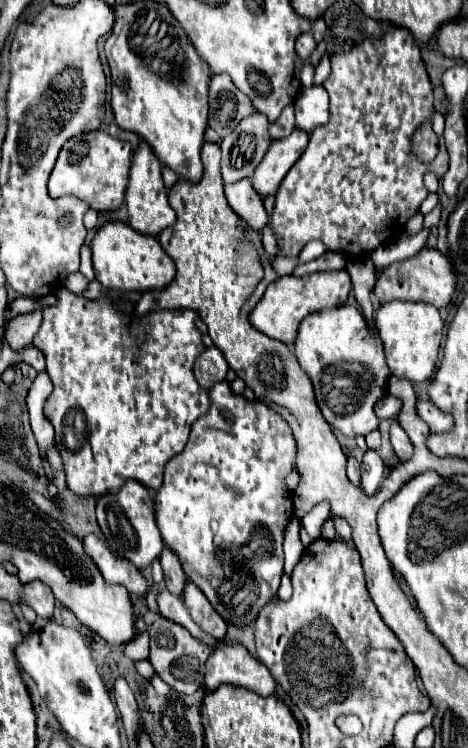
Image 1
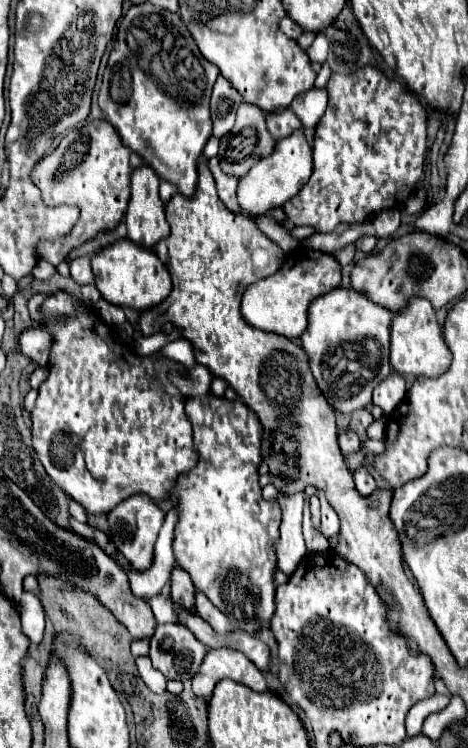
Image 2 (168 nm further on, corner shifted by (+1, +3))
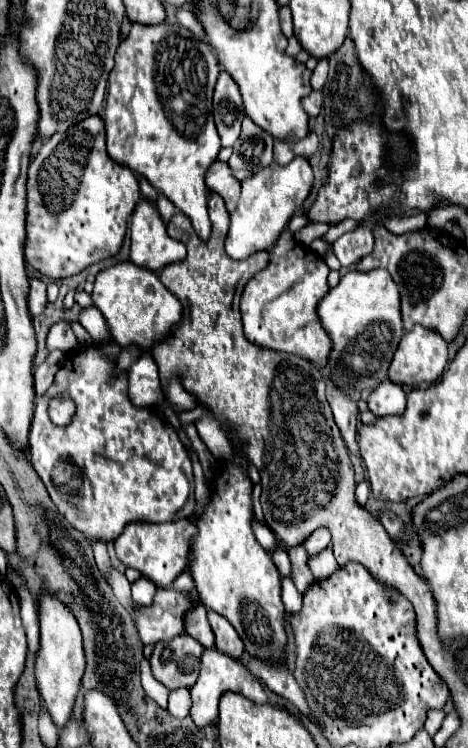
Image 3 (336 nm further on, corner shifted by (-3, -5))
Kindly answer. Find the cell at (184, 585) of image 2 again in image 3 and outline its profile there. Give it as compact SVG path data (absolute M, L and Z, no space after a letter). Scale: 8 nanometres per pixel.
M199 604L191 614L187 614L187 622L185 622L185 632L195 636L203 648L211 648L213 646L213 630L207 622L207 610L203 604Z

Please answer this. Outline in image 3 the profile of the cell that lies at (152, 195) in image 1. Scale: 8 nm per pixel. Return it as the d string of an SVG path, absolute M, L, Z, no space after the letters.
M141 200L131 218L131 262L151 272L161 272L165 266L181 262L185 246L173 240L153 202Z

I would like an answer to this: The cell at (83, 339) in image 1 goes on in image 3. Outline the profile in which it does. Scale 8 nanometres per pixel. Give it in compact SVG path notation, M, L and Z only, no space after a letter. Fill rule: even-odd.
M87 346L85 352L69 354L63 360L59 372L55 374L55 380L49 386L49 390L37 400L35 418L29 434L31 464L35 472L43 480L59 514L89 542L95 540L113 542L129 522L173 522L175 518L189 518L189 516L197 518L205 512L205 504L199 504L195 496L189 494L193 482L191 480L193 466L177 432L169 424L165 424L151 408L137 408L129 402L125 388L127 386L125 374L111 376L113 366L115 366L113 362L109 362L97 352L97 346ZM59 392L67 392L77 404L77 414L73 422L65 428L55 426L47 414L49 400ZM141 460L145 466L143 474L139 474ZM87 480L91 484L89 490L87 490Z

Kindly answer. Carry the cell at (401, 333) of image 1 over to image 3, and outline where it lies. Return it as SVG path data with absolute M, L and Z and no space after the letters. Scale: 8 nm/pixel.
M415 326L411 332L405 332L395 354L393 360L389 364L387 376L393 384L399 386L427 386L433 384L441 378L441 374L445 372L447 366L447 342L443 342L443 338L439 338L439 334L435 334L433 330L423 330L423 326Z

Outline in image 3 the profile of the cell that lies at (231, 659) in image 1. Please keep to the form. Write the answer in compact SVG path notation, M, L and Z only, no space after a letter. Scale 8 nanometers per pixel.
M209 648L209 650L203 650L203 658L201 658L201 672L199 672L199 678L195 682L195 686L191 686L191 700L193 700L193 706L191 706L191 718L197 726L205 728L209 724L215 724L217 722L217 716L219 716L219 698L225 694L225 692L235 692L235 694L241 694L253 702L259 702L259 704L265 704L267 702L267 694L263 690L263 686L249 674L249 670L237 662L235 658L219 652L217 648Z

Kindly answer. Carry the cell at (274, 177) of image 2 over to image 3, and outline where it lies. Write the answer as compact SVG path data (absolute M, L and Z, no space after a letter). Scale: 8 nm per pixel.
M295 158L289 164L277 164L277 162L273 162L267 168L257 170L253 176L245 178L241 182L239 206L231 214L231 228L229 228L229 234L227 234L227 240L225 240L225 252L229 254L229 258L233 258L233 260L245 260L247 256L251 256L257 250L271 250L273 244L277 242L281 230L287 226L287 222L291 220L291 216L299 208L299 204L303 204L307 200L311 188L313 188L313 170L311 170L307 158Z

